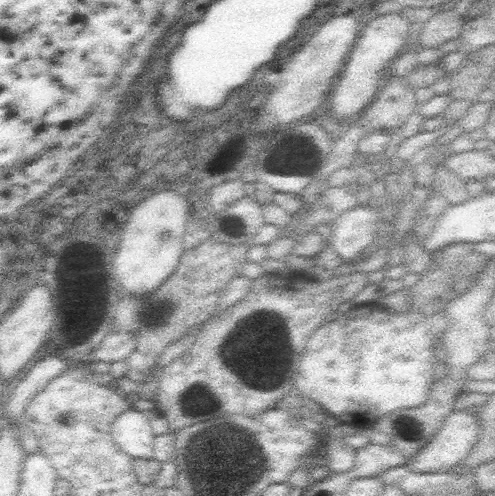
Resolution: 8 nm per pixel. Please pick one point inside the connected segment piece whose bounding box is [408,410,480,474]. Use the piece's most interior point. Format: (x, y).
(460, 432)

